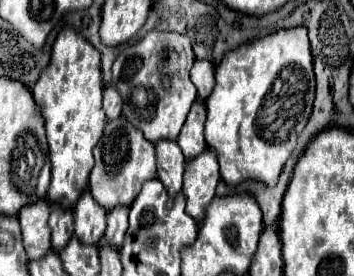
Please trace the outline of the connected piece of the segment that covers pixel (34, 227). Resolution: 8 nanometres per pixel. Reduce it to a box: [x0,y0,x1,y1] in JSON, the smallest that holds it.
[19,199,51,259]

